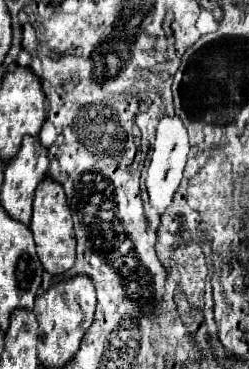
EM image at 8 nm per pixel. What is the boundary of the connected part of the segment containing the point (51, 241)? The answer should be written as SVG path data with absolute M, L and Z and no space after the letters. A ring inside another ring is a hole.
M53 179L41 181L35 193L33 201L33 219L29 225L33 239L37 243L37 253L43 263L43 269L51 275L61 275L69 271L75 263L75 233L73 233L73 223L71 223L71 209L67 205L67 197Z

